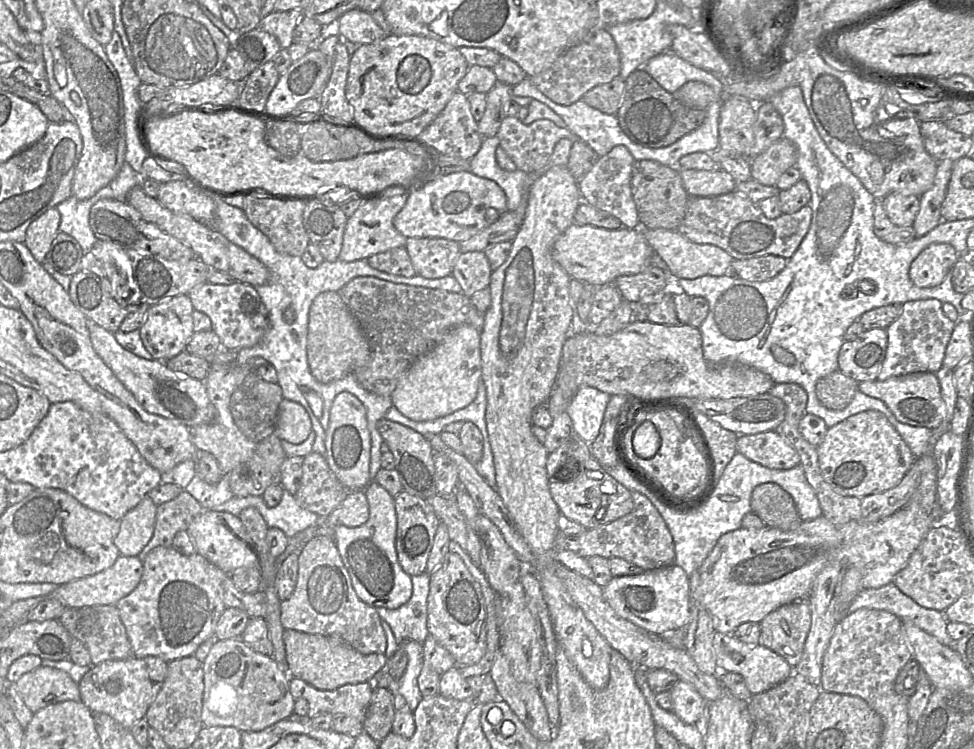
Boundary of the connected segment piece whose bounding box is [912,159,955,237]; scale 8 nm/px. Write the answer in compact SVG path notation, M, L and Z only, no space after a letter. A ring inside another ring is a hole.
M944 159L937 162L934 183L928 191L920 196L920 209L912 225L917 237L924 236L943 221L941 206L955 161Z

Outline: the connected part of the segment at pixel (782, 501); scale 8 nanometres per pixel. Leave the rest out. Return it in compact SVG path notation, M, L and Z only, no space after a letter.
M773 482L759 484L753 489L751 512L766 526L783 531L796 529L802 523L792 496Z

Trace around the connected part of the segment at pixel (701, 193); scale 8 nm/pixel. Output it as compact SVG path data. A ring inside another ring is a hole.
M721 168L711 171L677 170L689 197L720 196L736 191L736 182Z

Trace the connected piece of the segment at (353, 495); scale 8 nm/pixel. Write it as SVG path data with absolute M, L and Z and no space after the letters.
M365 490L351 491L338 507L327 517L316 524L343 525L346 527L359 527L369 518L369 504Z

